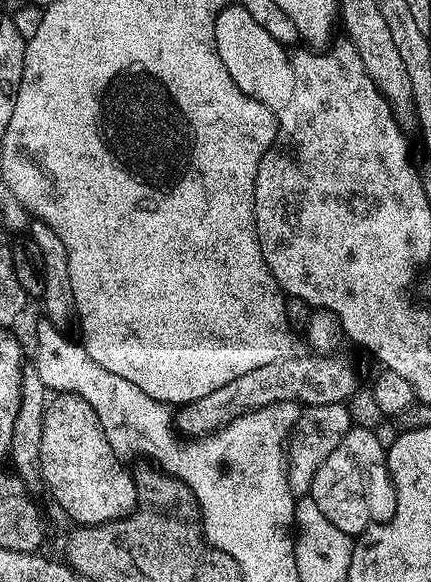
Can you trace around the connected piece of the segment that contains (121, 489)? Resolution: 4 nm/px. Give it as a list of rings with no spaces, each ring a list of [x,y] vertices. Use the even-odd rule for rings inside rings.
[[[60,392],[49,397],[44,414],[44,435],[41,438],[41,477],[45,480],[52,495],[53,503],[62,505],[62,511],[70,516],[78,526],[88,524],[104,524],[107,520],[120,520],[129,516],[138,503],[138,485],[132,472],[125,468],[123,461],[108,446],[108,438],[104,438],[100,418],[96,418],[96,410],[71,392]]]

